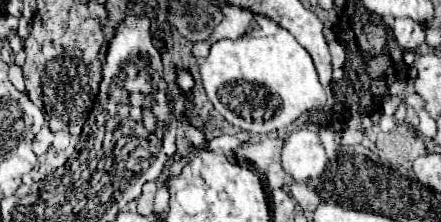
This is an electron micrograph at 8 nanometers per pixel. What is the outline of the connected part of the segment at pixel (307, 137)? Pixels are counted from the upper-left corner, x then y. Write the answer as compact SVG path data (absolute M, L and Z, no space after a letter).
M296 130L282 146L280 164L296 182L312 182L324 172L328 158L316 132Z

